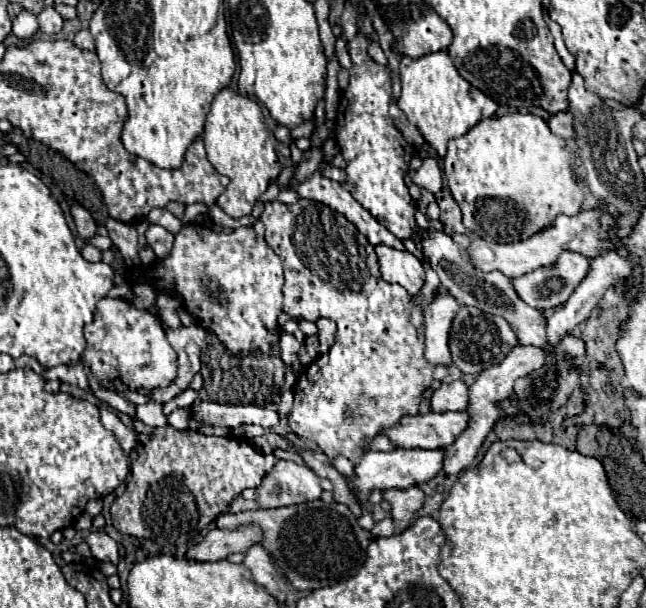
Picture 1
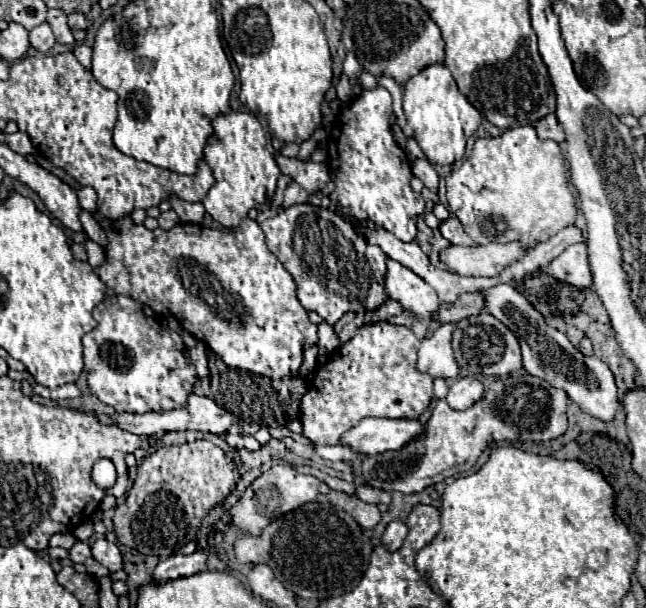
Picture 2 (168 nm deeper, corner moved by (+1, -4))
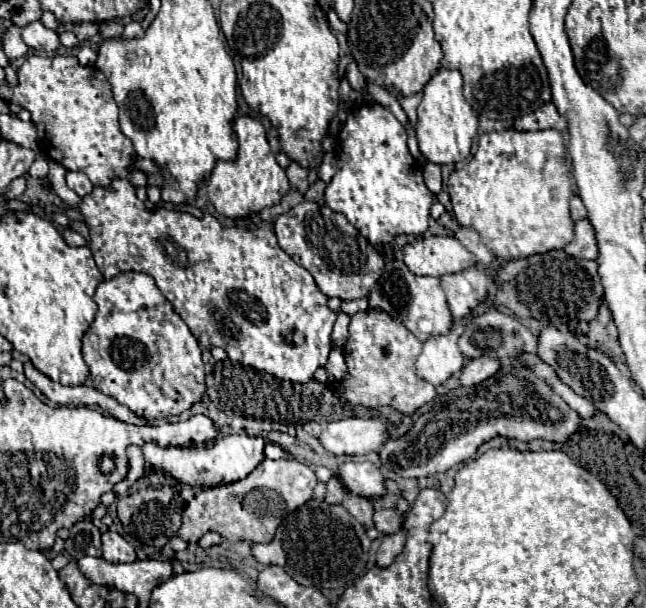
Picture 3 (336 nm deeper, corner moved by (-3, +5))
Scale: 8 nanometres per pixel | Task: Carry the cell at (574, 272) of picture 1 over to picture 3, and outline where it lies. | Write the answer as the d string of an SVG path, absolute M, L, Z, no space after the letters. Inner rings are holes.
M582 219L582 223L576 223L574 229L574 239L564 247L564 251L576 259L596 259L598 247L594 239L594 229L590 227L588 219Z

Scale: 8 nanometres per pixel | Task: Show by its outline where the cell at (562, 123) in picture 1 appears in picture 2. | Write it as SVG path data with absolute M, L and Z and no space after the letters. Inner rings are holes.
M548 114L542 120L538 120L538 126L534 126L534 128L536 128L540 140L554 140L554 142L562 144L564 138L566 138L566 134L564 134L564 130L558 124L558 120L556 120L554 114Z

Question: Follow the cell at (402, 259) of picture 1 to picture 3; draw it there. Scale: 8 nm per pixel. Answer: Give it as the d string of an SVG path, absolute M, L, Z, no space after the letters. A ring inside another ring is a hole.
M388 259L386 267L382 271L382 277L376 285L376 289L370 295L370 303L384 313L392 315L394 319L402 319L402 323L420 339L426 341L434 335L444 335L452 327L452 315L446 303L446 295L440 287L438 277L420 277L414 275L404 261Z

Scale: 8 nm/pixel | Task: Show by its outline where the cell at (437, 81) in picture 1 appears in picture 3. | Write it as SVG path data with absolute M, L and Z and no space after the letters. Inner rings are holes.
M440 67L422 89L422 101L418 105L416 137L422 155L438 165L458 163L470 155L472 139L478 129L478 115L462 93L462 75L456 69Z

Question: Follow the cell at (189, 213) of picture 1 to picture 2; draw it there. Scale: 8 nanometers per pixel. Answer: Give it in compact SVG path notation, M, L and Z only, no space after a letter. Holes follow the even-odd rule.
M230 112L218 116L212 124L214 136L208 140L204 160L216 180L202 204L216 222L226 228L236 228L240 220L246 218L250 208L256 208L274 196L280 170L274 156L266 148L267 138L264 138L264 130L254 114Z

